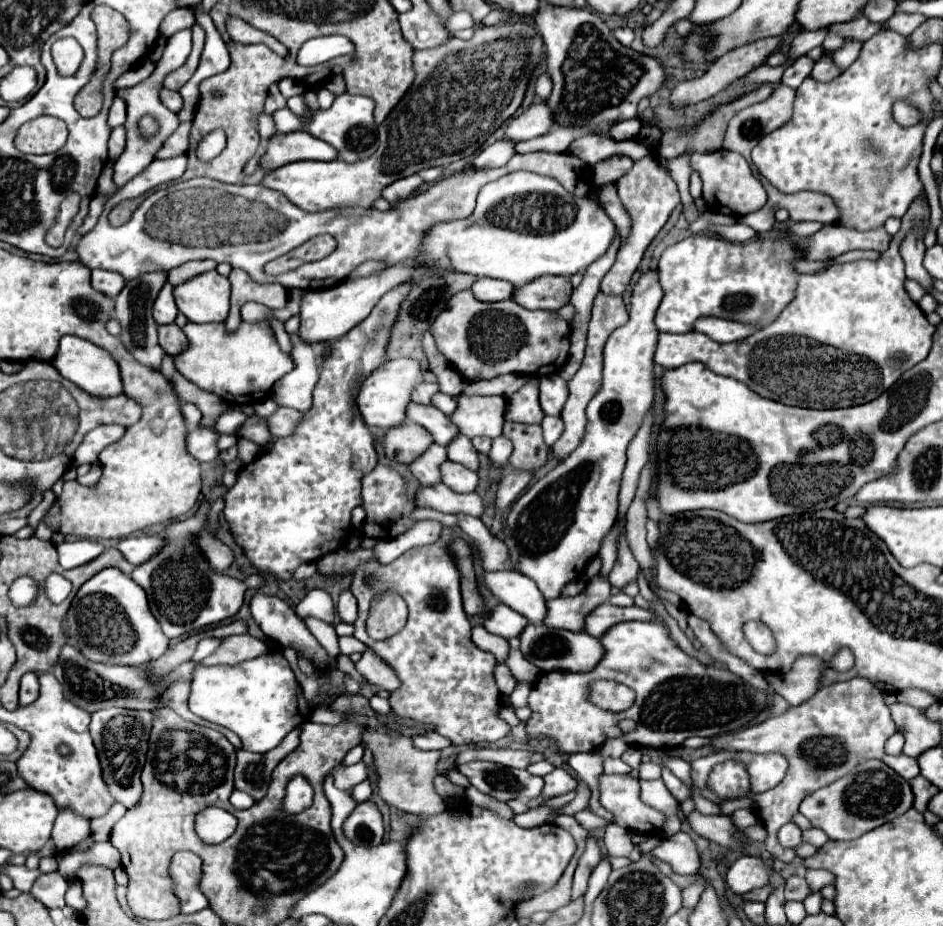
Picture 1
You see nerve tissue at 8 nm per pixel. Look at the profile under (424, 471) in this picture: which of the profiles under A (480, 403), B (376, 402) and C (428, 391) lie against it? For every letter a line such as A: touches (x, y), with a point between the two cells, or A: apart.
A: apart
B: apart
C: apart

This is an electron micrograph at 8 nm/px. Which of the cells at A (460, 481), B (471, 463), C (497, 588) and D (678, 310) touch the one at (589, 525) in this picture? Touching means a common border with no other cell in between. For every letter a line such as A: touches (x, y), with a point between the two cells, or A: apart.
A: apart
B: apart
C: touches (532, 580)
D: touches (660, 301)

